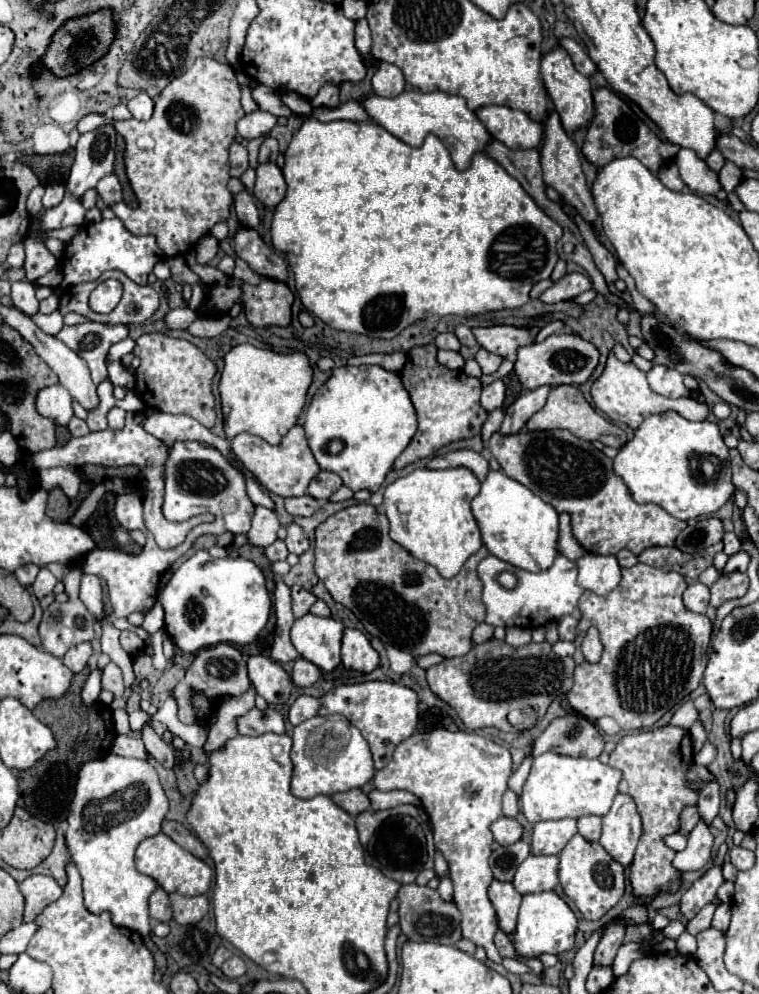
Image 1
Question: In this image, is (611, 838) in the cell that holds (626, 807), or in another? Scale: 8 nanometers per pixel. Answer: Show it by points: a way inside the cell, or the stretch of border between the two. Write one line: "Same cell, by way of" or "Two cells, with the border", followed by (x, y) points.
Same cell, by way of (615, 838)

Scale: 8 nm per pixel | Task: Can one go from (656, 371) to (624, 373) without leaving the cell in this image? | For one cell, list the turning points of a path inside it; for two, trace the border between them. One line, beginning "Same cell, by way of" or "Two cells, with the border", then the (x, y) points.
Two cells, with the border (646, 373), (651, 390), (654, 390), (657, 394), (674, 399), (682, 398), (683, 396), (694, 396)

